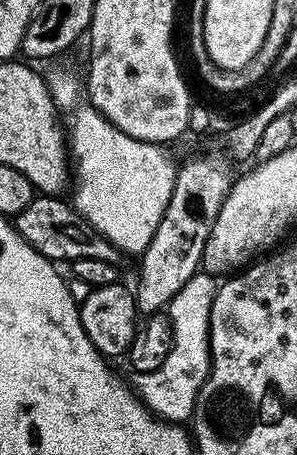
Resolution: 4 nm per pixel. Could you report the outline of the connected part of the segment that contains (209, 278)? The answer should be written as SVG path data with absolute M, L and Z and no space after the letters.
M198 271L179 289L167 306L172 327L172 349L159 369L140 373L134 378L133 387L138 398L153 414L166 422L181 425L192 418L198 391L212 370L210 313L217 288L214 276Z

